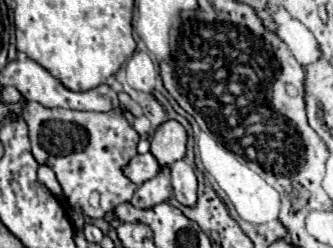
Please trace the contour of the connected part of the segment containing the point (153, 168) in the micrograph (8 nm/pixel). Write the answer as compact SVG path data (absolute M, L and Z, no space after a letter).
M148 152L148 154L136 154L130 164L124 168L124 174L134 182L134 184L142 184L150 178L154 178L160 170L158 160Z

